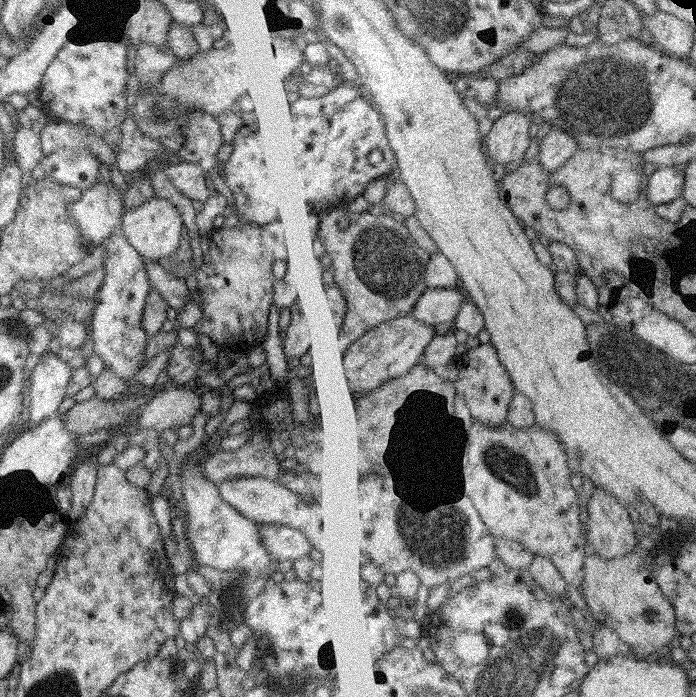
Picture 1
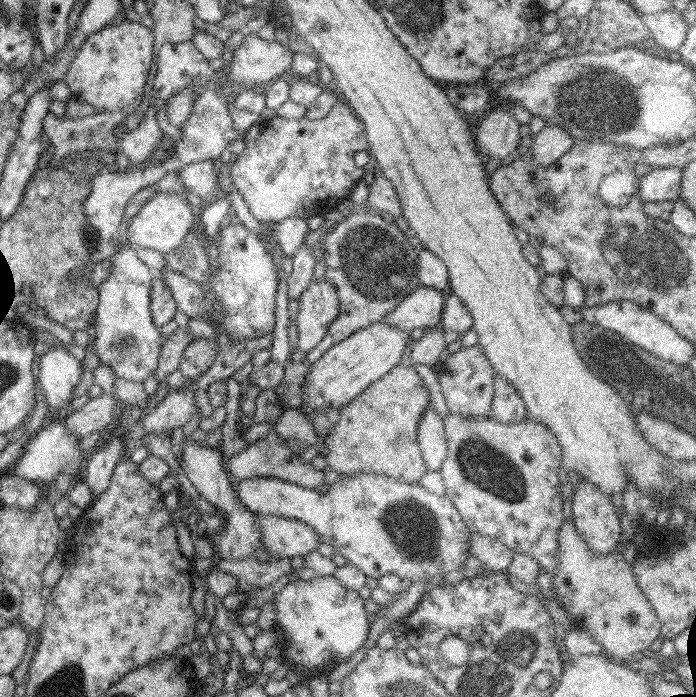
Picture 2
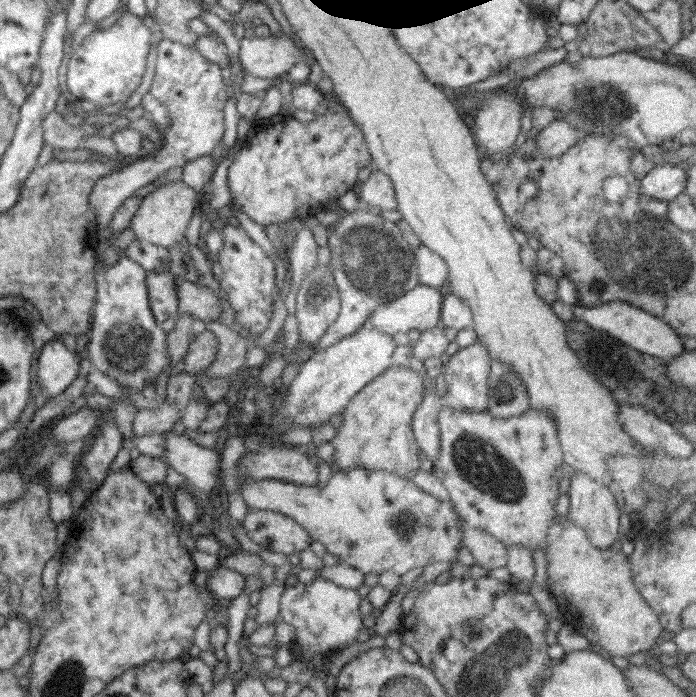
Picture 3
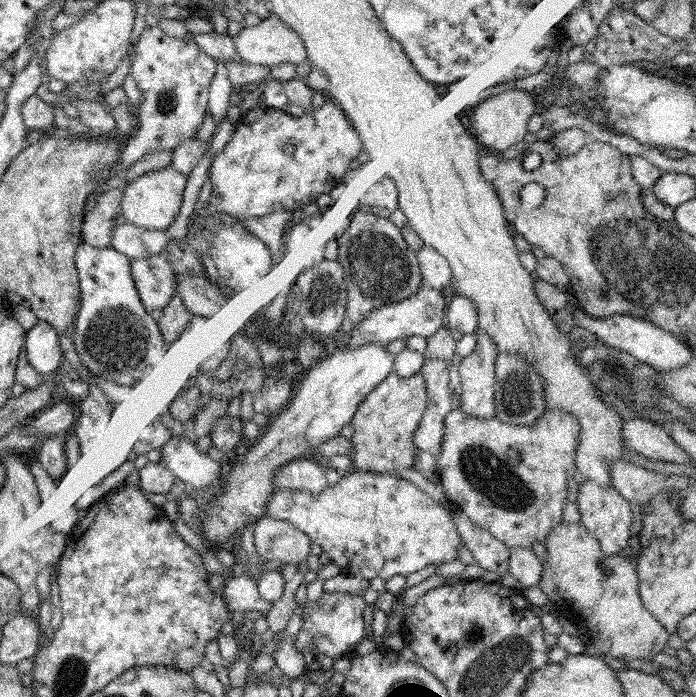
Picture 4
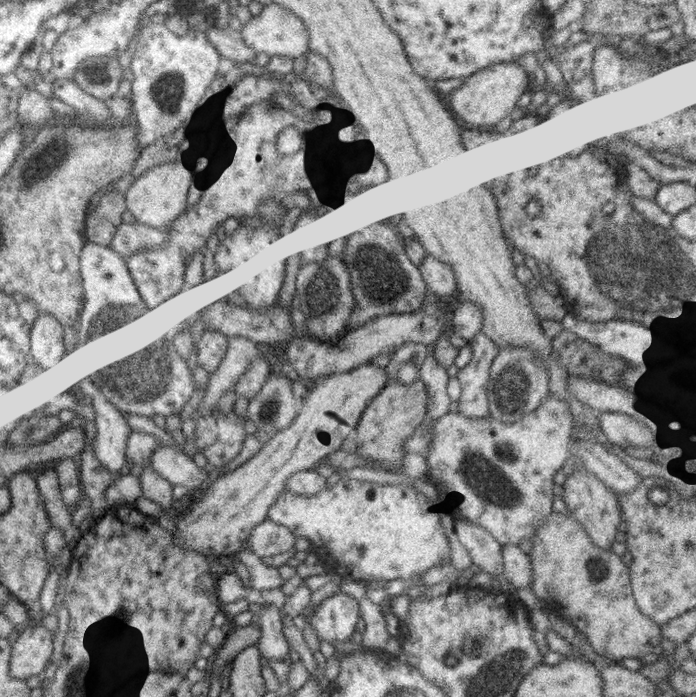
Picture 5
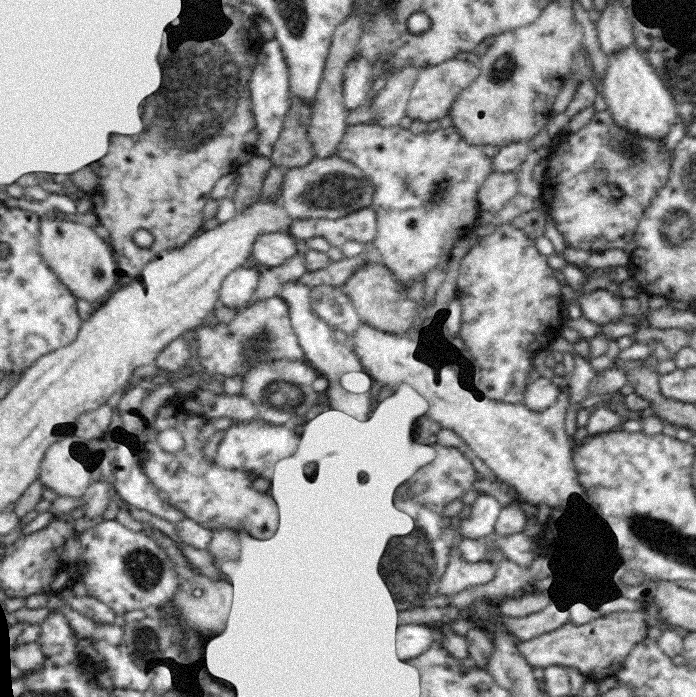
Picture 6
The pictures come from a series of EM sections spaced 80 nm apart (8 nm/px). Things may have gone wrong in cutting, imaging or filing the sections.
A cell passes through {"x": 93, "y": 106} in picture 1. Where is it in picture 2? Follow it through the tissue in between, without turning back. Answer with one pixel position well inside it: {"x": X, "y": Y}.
{"x": 111, "y": 72}

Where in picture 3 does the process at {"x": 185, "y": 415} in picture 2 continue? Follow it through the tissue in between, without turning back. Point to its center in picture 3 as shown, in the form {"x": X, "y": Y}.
{"x": 147, "y": 422}

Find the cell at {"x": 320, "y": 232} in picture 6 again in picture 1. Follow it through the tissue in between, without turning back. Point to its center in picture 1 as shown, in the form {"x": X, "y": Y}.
{"x": 484, "y": 384}

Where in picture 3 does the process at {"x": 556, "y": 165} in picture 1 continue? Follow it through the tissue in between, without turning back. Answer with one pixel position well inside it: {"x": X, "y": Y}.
{"x": 554, "y": 141}

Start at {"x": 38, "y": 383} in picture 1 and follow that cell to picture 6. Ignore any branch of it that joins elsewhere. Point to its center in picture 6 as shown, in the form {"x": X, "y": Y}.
{"x": 401, "y": 643}

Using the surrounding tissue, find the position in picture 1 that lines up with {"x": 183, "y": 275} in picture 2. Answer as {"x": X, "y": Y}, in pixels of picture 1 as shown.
{"x": 178, "y": 276}

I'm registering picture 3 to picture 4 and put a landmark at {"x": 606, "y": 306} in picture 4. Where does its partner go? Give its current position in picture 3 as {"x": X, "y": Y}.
{"x": 596, "y": 296}

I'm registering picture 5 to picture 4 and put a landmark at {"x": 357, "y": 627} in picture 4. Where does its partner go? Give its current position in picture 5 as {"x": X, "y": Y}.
{"x": 352, "y": 626}

